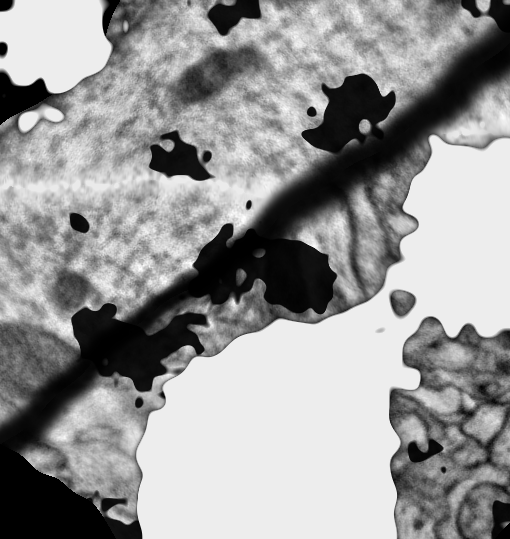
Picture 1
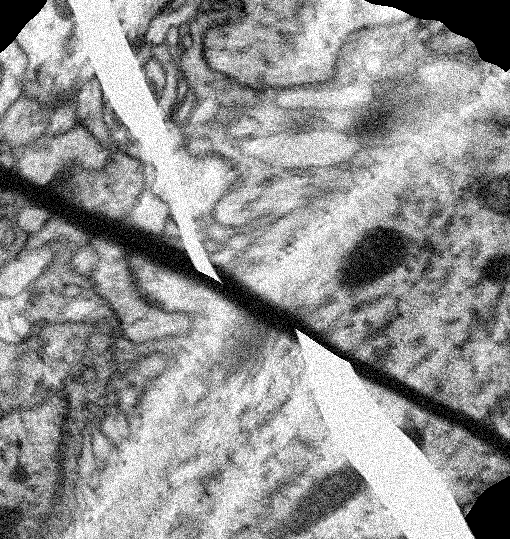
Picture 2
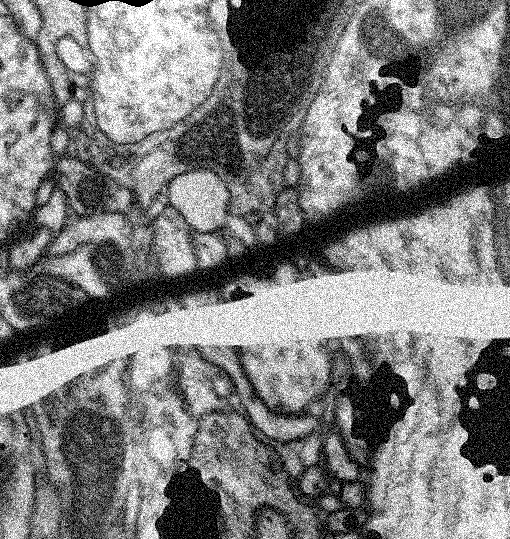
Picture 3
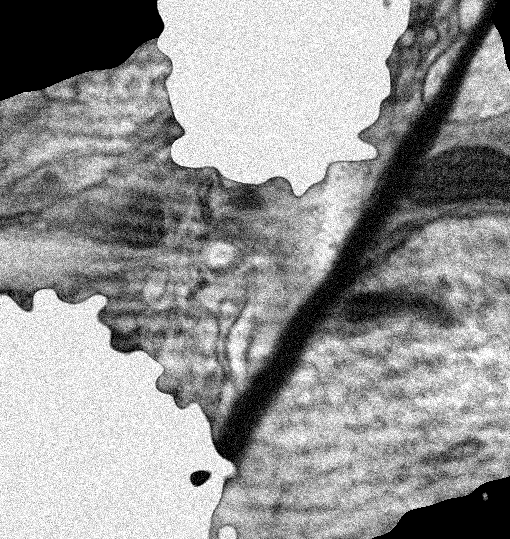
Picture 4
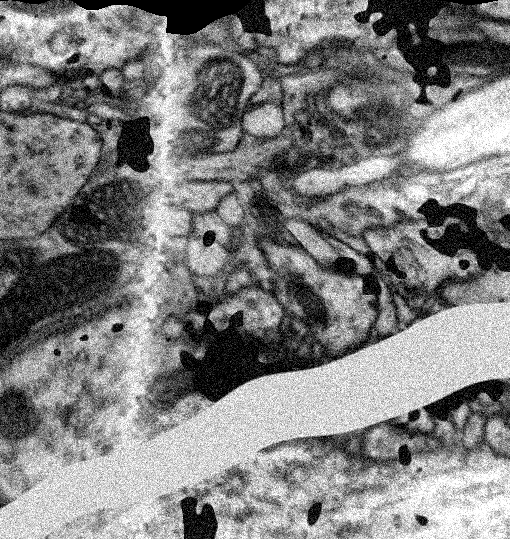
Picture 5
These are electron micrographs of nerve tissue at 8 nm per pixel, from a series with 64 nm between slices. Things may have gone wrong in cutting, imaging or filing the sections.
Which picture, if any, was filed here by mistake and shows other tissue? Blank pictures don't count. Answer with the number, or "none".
none

